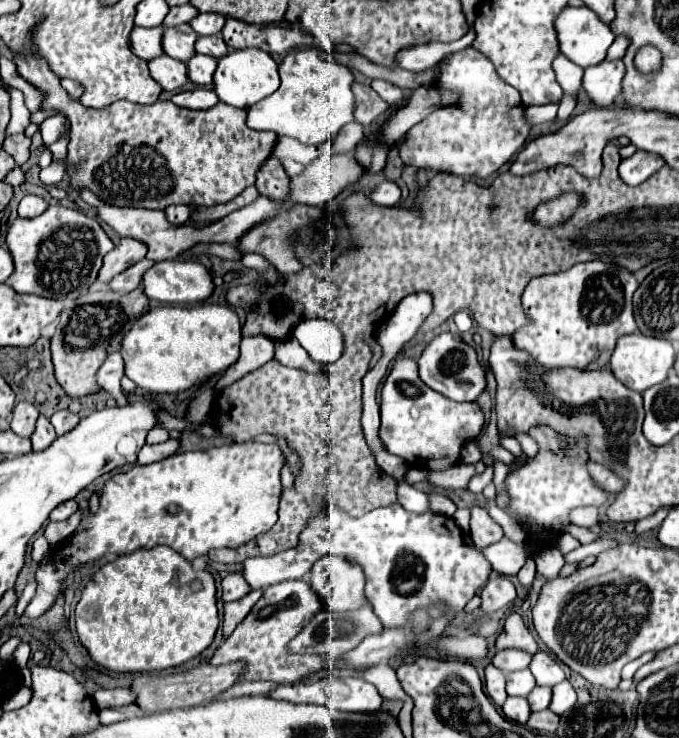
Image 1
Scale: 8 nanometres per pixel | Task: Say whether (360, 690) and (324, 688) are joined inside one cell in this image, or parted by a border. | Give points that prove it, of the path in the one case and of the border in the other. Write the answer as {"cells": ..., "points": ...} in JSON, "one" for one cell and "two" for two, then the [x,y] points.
{"cells":"one","points":[[345,704]]}

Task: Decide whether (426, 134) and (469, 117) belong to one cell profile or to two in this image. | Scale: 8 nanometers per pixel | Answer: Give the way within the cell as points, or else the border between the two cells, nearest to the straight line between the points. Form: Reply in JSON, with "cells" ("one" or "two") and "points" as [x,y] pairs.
{"cells":"one","points":[[449,136]]}

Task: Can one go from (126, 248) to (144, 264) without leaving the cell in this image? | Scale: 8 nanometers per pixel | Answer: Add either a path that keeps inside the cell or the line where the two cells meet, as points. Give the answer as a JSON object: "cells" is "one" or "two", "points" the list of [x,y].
{"cells":"two","points":[[107,286],[109,281],[113,280],[113,277],[116,277],[125,269],[131,267],[131,265],[135,265],[135,263],[145,258]]}

